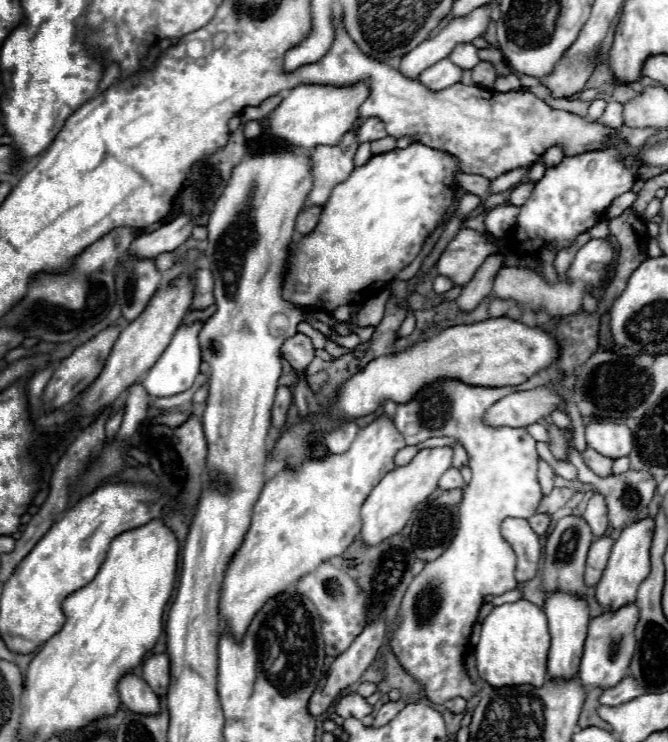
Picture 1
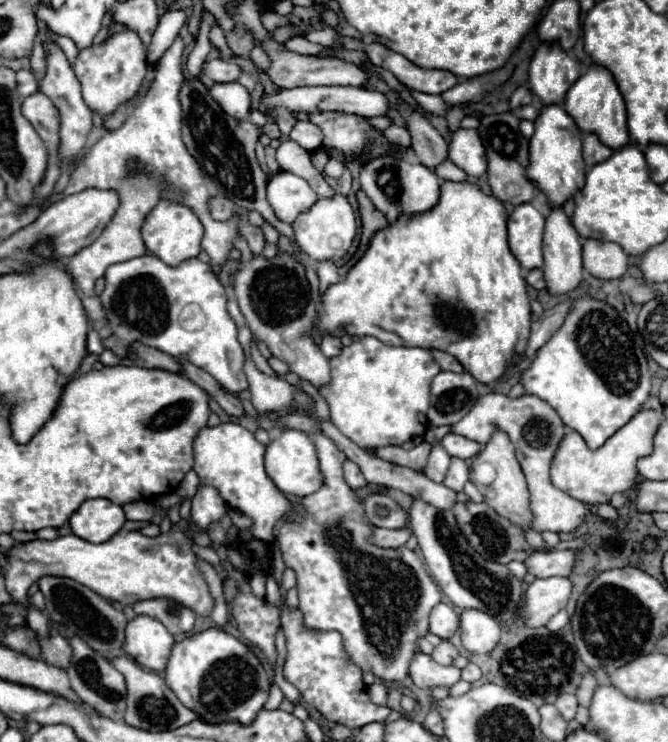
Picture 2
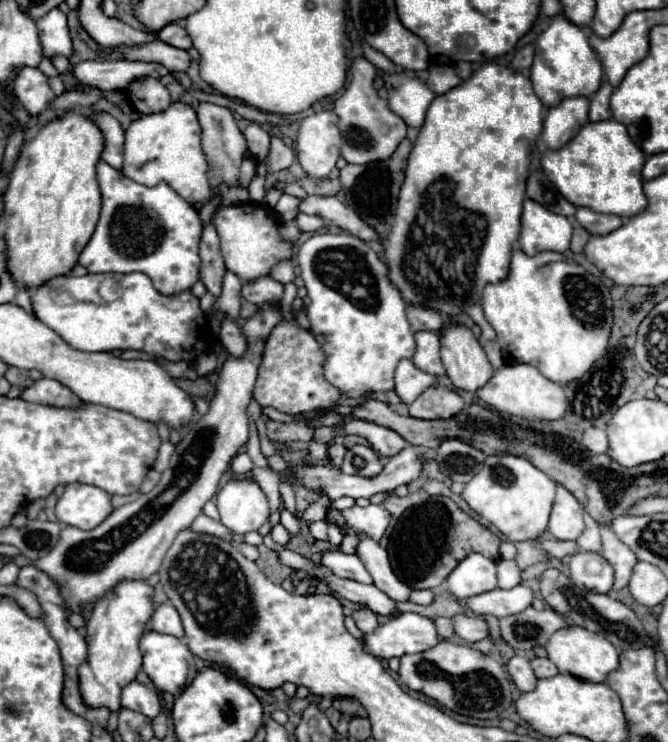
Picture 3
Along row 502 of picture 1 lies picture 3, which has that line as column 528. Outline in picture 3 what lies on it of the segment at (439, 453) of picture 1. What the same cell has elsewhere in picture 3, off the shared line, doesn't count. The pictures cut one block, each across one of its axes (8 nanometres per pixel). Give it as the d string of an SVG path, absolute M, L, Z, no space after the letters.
M504 364L494 370L492 378L486 386L476 390L478 398L500 412L524 416L528 420L556 420L566 414L566 394L562 394L562 386L544 378L532 364Z

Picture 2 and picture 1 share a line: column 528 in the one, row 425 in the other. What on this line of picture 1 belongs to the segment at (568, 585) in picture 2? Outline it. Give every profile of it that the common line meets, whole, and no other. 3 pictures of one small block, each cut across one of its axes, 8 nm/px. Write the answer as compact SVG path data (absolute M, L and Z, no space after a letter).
M590 420L586 424L586 442L590 448L612 460L628 456L632 450L632 432L626 424L612 420Z

